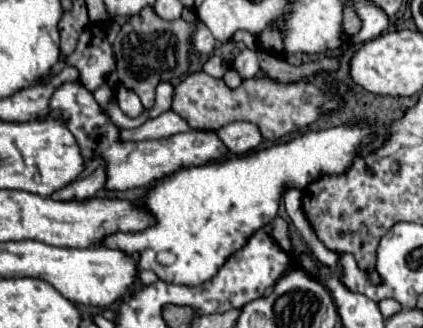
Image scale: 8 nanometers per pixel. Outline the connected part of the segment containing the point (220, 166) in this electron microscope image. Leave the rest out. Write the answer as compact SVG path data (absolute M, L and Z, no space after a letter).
M368 124L358 126L336 126L328 130L318 132L306 132L300 138L294 138L288 144L272 146L260 152L252 152L242 158L232 158L226 162L214 162L204 164L196 168L182 168L180 172L166 176L162 182L158 182L144 198L144 204L156 212L156 228L148 228L148 232L140 232L140 236L112 236L108 244L102 244L106 248L118 248L134 256L140 270L152 270L156 276L168 284L182 284L182 286L198 286L208 280L212 280L218 272L218 268L228 260L234 252L238 252L248 238L276 218L278 212L278 200L286 188L298 188L304 190L316 176L322 174L340 174L344 172L354 156L356 150L368 142L372 136Z

